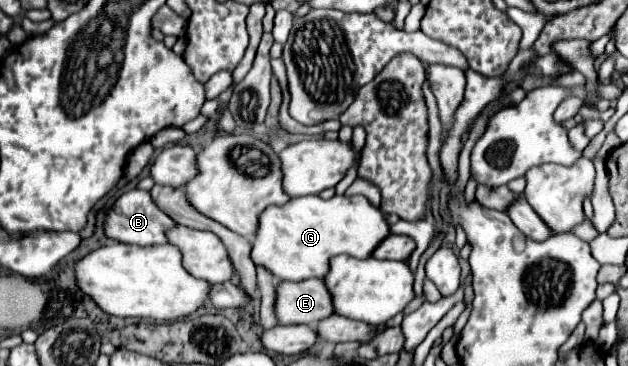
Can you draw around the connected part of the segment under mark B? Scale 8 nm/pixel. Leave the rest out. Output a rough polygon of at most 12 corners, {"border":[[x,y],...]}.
{"border":[[145,190],[123,194],[105,218],[111,240],[169,244],[169,218]]}

